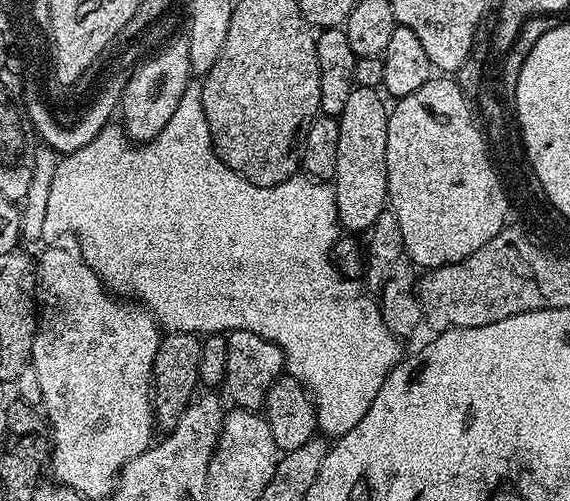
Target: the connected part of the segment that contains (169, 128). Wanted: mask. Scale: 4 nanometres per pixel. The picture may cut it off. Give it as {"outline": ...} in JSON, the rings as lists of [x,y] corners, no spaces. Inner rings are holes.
{"outline":[[[192,79],[190,83],[185,87],[185,95],[181,95],[181,103],[177,107],[177,111],[173,111],[173,119],[169,119],[169,123],[165,123],[163,130],[151,141],[145,141],[142,143],[133,143],[131,138],[127,136],[126,132],[118,125],[106,125],[102,131],[92,140],[91,143],[85,144],[85,147],[81,147],[79,150],[75,150],[72,153],[60,156],[56,163],[56,170],[53,174],[53,183],[50,184],[49,190],[49,203],[46,204],[46,216],[45,216],[45,227],[44,227],[44,238],[59,239],[62,233],[72,233],[73,236],[79,240],[77,244],[78,252],[83,254],[83,262],[93,270],[93,272],[103,281],[103,284],[116,295],[130,295],[136,302],[142,303],[145,308],[155,316],[156,321],[159,322],[160,326],[167,333],[194,333],[196,335],[226,335],[233,329],[248,329],[253,331],[257,335],[261,335],[265,339],[269,339],[273,343],[277,343],[277,347],[281,347],[283,352],[283,363],[286,372],[290,376],[295,377],[301,382],[307,389],[307,392],[311,394],[315,402],[315,423],[318,432],[322,434],[324,438],[334,439],[345,435],[345,431],[353,431],[353,427],[357,427],[357,423],[361,423],[361,419],[365,416],[365,411],[369,411],[369,407],[373,407],[373,399],[377,399],[377,391],[381,391],[381,383],[385,383],[385,379],[389,375],[389,371],[393,371],[393,367],[397,367],[399,362],[403,360],[405,356],[405,350],[402,349],[400,338],[393,335],[393,331],[389,329],[385,323],[385,319],[381,315],[379,310],[379,302],[375,300],[374,296],[358,280],[350,277],[342,277],[337,270],[335,270],[335,262],[331,259],[331,252],[335,246],[335,242],[339,240],[341,236],[341,226],[339,223],[339,212],[337,211],[337,203],[335,202],[335,187],[334,184],[326,181],[317,181],[313,177],[306,175],[296,175],[285,179],[281,183],[277,183],[273,187],[261,187],[260,185],[254,185],[249,183],[241,175],[237,175],[237,171],[233,171],[227,166],[226,163],[217,155],[215,150],[215,144],[211,138],[211,132],[209,131],[209,123],[205,119],[205,107],[201,103],[201,95],[203,94],[202,84],[198,80]]]}

